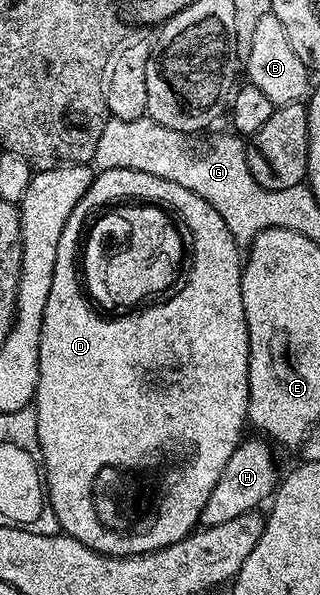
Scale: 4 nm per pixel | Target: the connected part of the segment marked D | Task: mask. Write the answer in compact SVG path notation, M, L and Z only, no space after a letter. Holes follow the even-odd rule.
M104 169L101 170L95 176L94 182L90 184L88 187L88 191L83 195L80 199L80 203L76 203L76 207L72 211L72 215L68 219L68 223L64 227L64 235L60 235L60 247L56 251L56 263L64 263L64 261L74 261L74 237L78 237L78 224L80 223L80 219L82 219L82 213L86 213L86 209L94 209L94 205L102 205L102 201L110 201L110 197L123 197L127 203L141 203L146 197L158 197L158 201L166 201L166 205L174 205L174 209L178 209L178 213L182 213L182 217L186 217L186 225L190 225L190 229L194 229L194 245L198 245L198 261L194 261L194 277L190 277L190 286L187 288L186 293L182 293L181 296L177 296L175 300L169 300L169 305L163 306L160 308L153 308L152 311L138 311L133 315L125 315L118 317L112 323L103 323L103 321L95 321L93 317L89 315L83 315L81 312L77 313L77 311L70 311L68 307L64 307L64 305L46 305L46 310L44 311L44 319L42 320L42 330L40 331L40 339L38 342L40 343L40 355L38 356L38 390L34 393L34 400L32 402L32 408L36 411L36 431L38 432L36 438L36 449L39 449L42 452L42 459L40 455L40 465L44 471L60 471L60 469L64 469L64 475L66 477L70 477L72 473L76 473L76 471L90 471L90 475L94 475L95 469L98 469L98 465L102 465L104 462L102 461L102 457L104 457L104 449L106 447L110 447L112 443L116 443L116 439L118 439L118 443L126 443L126 441L134 441L134 449L138 449L138 447L142 447L144 443L148 443L150 441L150 447L154 447L155 439L164 439L166 437L166 433L182 433L182 437L190 437L190 441L194 441L194 445L198 445L198 461L190 461L190 465L186 465L186 473L176 473L176 497L168 497L166 500L166 505L162 505L162 509L158 509L158 514L155 517L150 517L150 521L146 521L146 525L142 525L142 529L138 529L138 533L134 533L134 537L114 537L114 533L106 533L106 529L102 529L102 535L98 535L98 533L92 533L92 525L94 525L94 529L99 529L99 525L96 525L96 519L94 523L88 523L88 525L82 525L82 531L78 533L78 535L71 535L72 539L76 539L80 543L84 543L84 547L88 547L92 551L96 551L97 553L103 553L104 555L108 555L109 557L139 557L142 553L154 553L158 549L163 549L164 547L168 547L172 543L180 543L184 538L190 536L191 533L195 532L199 528L200 522L202 520L202 512L204 511L204 503L208 503L208 495L212 491L214 487L216 487L216 479L220 479L220 471L224 471L224 465L228 463L228 459L232 459L232 451L236 451L236 447L242 444L244 440L244 434L242 434L242 428L247 428L248 425L248 410L250 407L250 388L248 387L248 371L250 370L250 344L248 343L248 327L246 326L246 316L244 315L244 299L242 298L242 271L244 268L244 257L243 254L238 254L238 249L240 249L239 242L235 241L234 236L230 234L228 231L228 227L224 223L224 219L220 219L220 215L216 211L216 207L212 207L207 201L204 199L200 199L200 195L196 195L192 191L188 191L188 187L180 187L180 183L168 183L168 179L160 179L156 175L144 175L144 171L132 171L131 169ZM182 381L187 381L190 384L190 409L174 409L174 400L178 397L178 392L182 389Z

